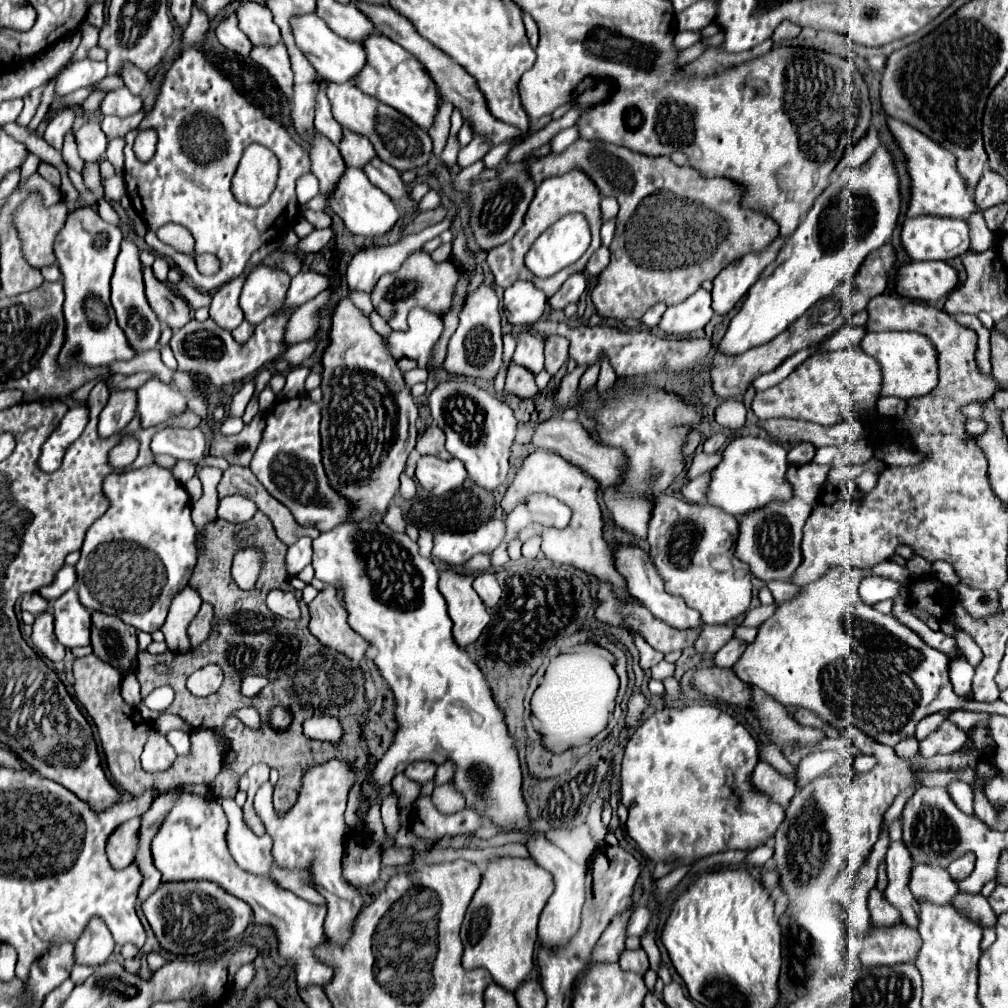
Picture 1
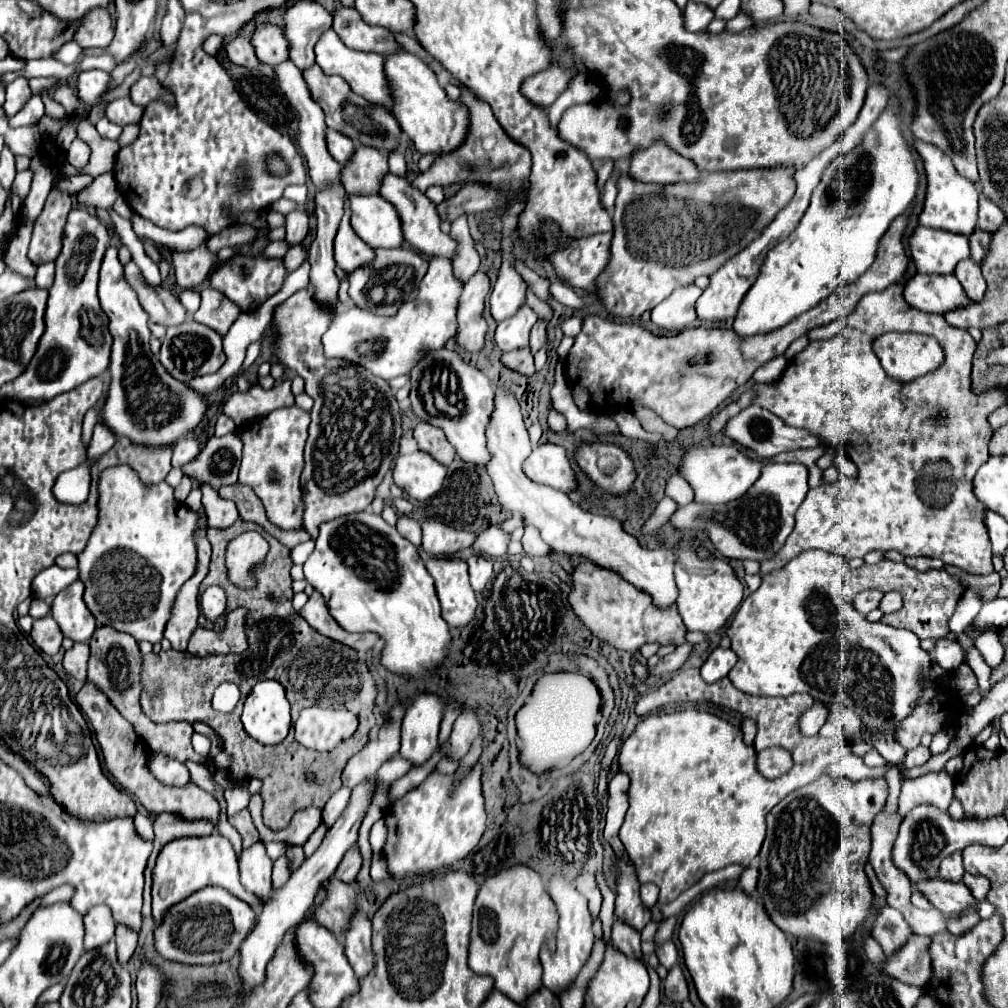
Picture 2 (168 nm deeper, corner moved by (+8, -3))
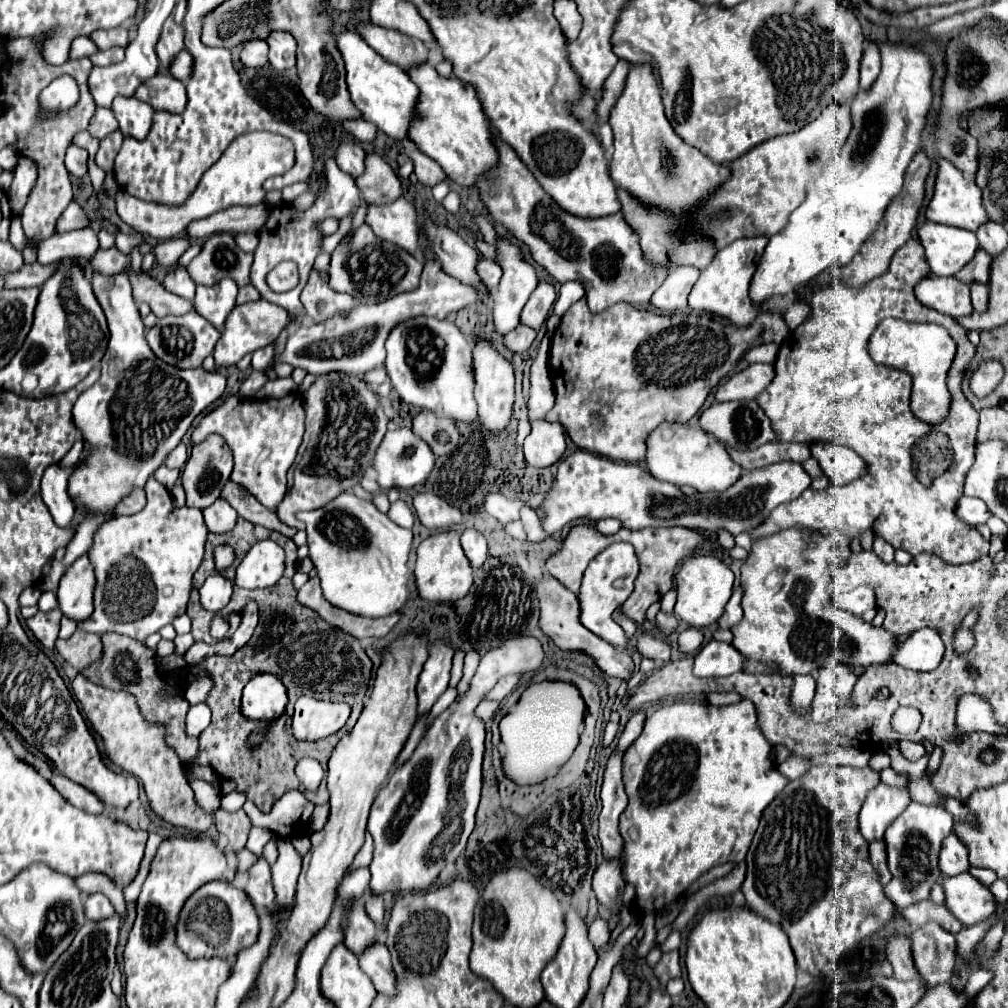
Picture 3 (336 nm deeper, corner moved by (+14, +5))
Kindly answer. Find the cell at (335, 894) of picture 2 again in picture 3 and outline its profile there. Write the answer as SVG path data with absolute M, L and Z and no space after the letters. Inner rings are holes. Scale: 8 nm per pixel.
M360 901L352 903L352 907L348 909L350 913L344 919L344 945L360 955L362 947L366 947L366 943L370 943L370 939L376 939L376 925L368 919L364 907Z

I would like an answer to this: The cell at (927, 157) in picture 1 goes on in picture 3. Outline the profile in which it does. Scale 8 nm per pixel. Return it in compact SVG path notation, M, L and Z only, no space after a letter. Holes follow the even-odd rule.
M936 157L936 161L938 161L938 173L936 173L936 183L934 183L934 195L932 195L932 201L928 203L928 209L926 209L926 219L934 221L934 223L942 223L942 225L952 225L952 227L976 231L982 223L988 221L978 185L974 181L966 179L964 173L958 167L954 167L948 159Z

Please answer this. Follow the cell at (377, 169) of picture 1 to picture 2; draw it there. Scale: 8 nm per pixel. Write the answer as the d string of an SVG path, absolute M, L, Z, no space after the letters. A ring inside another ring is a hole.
M390 173L384 179L380 195L396 205L396 211L398 211L398 215L402 219L404 239L410 243L410 247L414 247L416 251L420 251L420 253L424 253L428 257L440 255L440 257L446 257L446 259L452 261L452 257L456 253L456 241L450 235L440 231L440 217L438 217L436 205L424 193L420 193L416 187L412 187L412 183L406 181L404 177L398 177L398 175Z

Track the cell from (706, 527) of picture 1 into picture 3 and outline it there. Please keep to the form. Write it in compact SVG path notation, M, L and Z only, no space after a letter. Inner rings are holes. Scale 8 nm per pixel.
M700 553L684 559L676 573L678 601L674 607L674 617L686 621L690 627L708 627L716 623L728 599L732 597L732 587L734 587L734 573L724 561L712 555L700 555Z

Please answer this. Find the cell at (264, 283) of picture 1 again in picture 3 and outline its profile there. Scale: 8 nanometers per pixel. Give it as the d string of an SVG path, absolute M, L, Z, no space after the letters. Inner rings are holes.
M214 233L204 241L202 253L186 269L200 285L214 285L230 277L238 287L246 287L252 283L250 267L252 253L240 251L232 233Z

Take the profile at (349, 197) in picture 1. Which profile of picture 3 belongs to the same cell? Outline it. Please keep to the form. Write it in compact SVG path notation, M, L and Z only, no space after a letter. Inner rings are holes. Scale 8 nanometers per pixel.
M398 197L386 205L368 203L366 225L372 227L374 235L382 241L390 241L408 253L418 249L420 227L418 227L416 209L404 197Z

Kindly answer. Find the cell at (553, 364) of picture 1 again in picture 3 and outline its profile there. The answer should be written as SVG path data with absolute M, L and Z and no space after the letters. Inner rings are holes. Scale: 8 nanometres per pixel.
M540 281L538 287L534 289L534 293L530 295L524 311L522 311L522 317L520 321L528 327L532 327L534 331L540 331L542 323L546 321L550 309L552 309L552 303L556 299L556 293L554 293L554 287L546 281Z

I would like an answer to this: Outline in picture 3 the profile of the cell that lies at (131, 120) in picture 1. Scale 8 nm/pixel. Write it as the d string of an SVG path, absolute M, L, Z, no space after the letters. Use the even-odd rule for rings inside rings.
M96 107L96 113L88 125L88 133L96 139L104 139L106 135L110 135L116 129L118 129L118 121L114 119L112 111L106 107Z

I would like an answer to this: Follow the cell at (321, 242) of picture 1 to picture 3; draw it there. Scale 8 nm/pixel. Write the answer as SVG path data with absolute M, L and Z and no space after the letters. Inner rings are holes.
M238 233L234 239L236 239L238 247L242 251L248 251L248 253L252 253L258 247L258 243L260 243L260 237L256 233Z

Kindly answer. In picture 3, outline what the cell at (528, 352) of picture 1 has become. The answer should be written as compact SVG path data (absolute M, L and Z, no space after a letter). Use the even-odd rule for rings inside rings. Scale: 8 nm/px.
M498 237L496 249L498 249L496 261L498 261L500 267L504 269L504 275L502 275L500 283L498 283L498 287L492 291L492 301L494 301L494 327L496 327L496 333L506 335L506 333L510 333L510 331L514 331L514 329L518 327L522 307L526 305L526 301L530 299L532 291L536 289L538 279L536 279L534 267L522 259L520 249L518 249L514 243L510 243L510 241L504 239L504 237Z

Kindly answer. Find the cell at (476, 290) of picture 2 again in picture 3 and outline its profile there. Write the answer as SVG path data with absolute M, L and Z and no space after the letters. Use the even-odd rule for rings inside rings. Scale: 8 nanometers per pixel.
M480 259L480 261L478 261L478 265L476 265L476 273L478 273L480 281L482 281L484 285L492 287L492 289L498 285L498 279L502 277L502 269L500 269L500 265L494 263L494 261L488 261L488 259Z

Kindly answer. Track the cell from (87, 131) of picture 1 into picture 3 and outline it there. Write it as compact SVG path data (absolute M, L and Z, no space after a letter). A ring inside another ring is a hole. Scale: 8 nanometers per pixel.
M70 145L66 151L66 169L70 175L82 179L88 171L88 151L76 145Z

